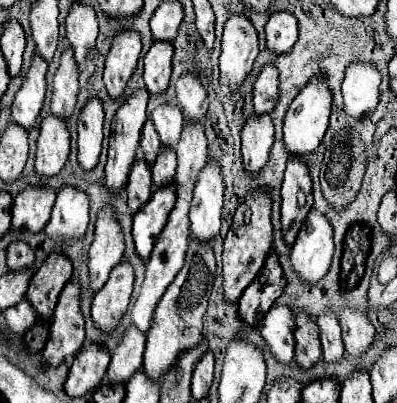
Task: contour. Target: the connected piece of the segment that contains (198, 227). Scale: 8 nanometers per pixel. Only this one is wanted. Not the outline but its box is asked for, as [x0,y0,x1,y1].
[189,159,225,241]

